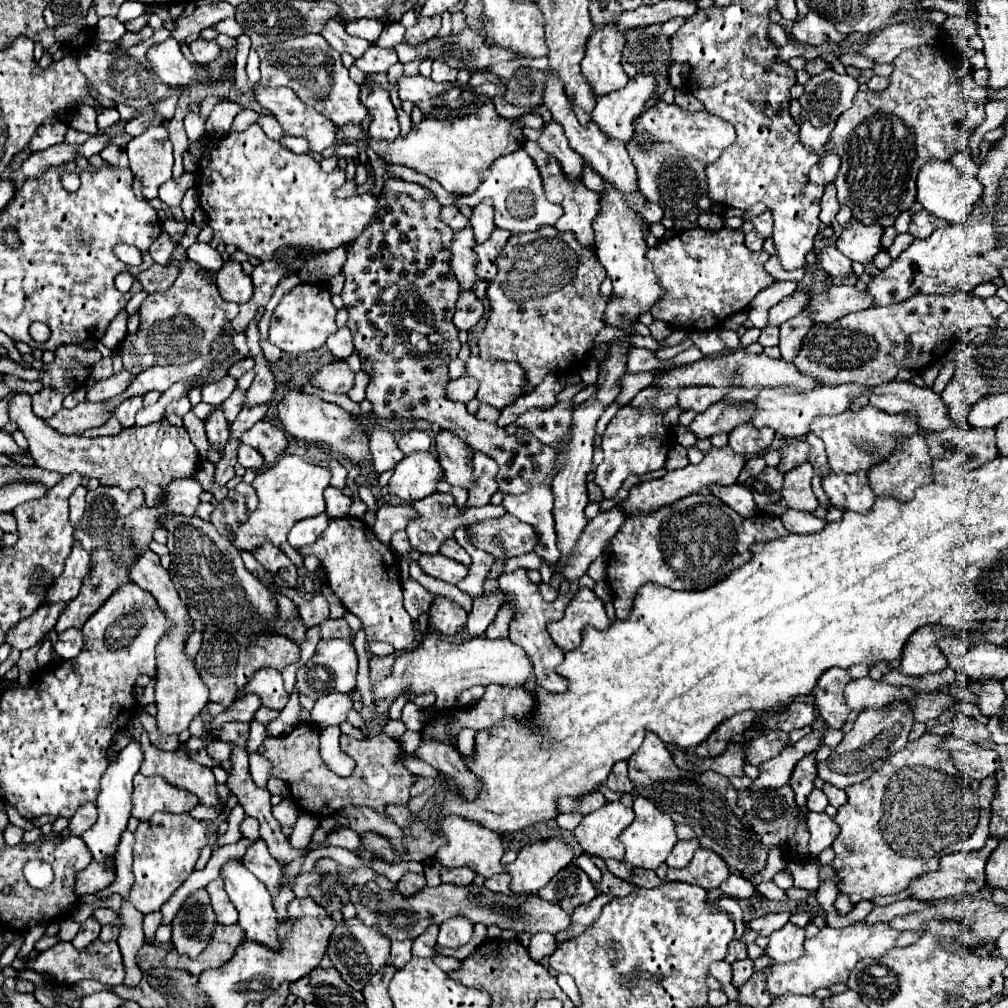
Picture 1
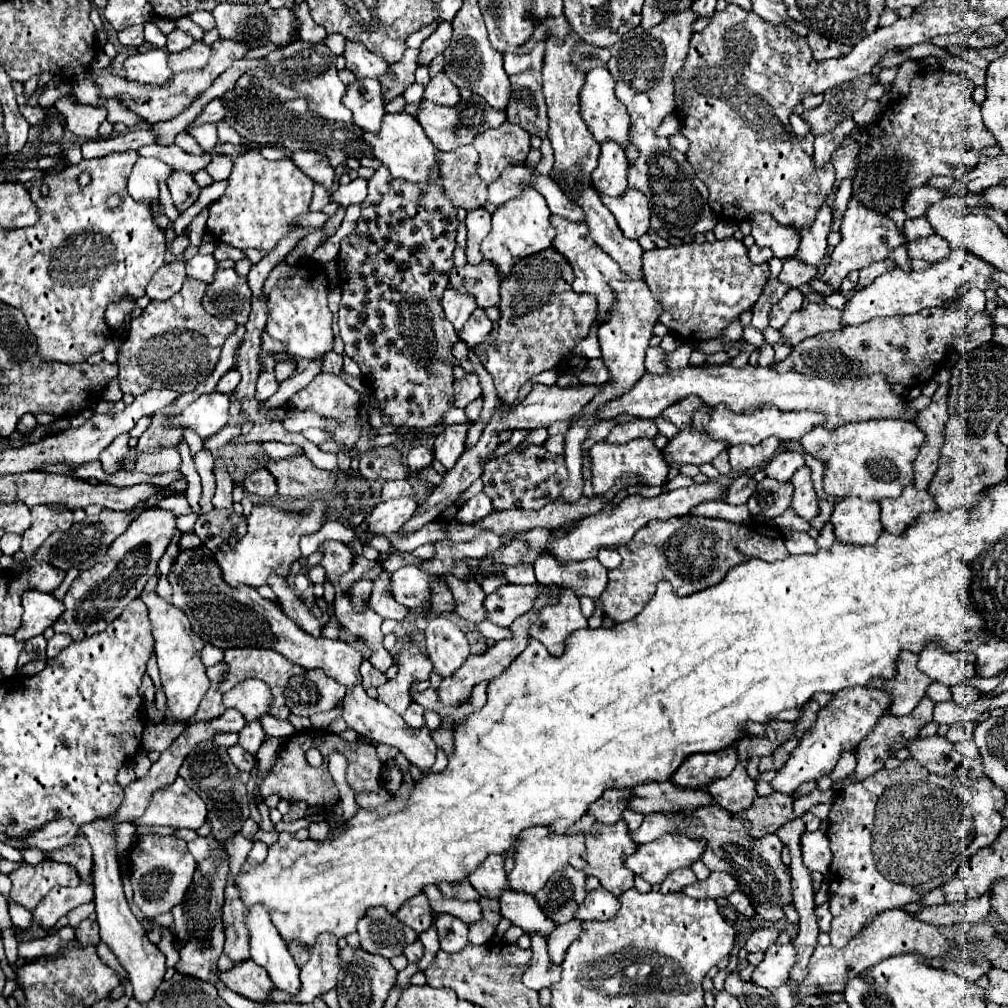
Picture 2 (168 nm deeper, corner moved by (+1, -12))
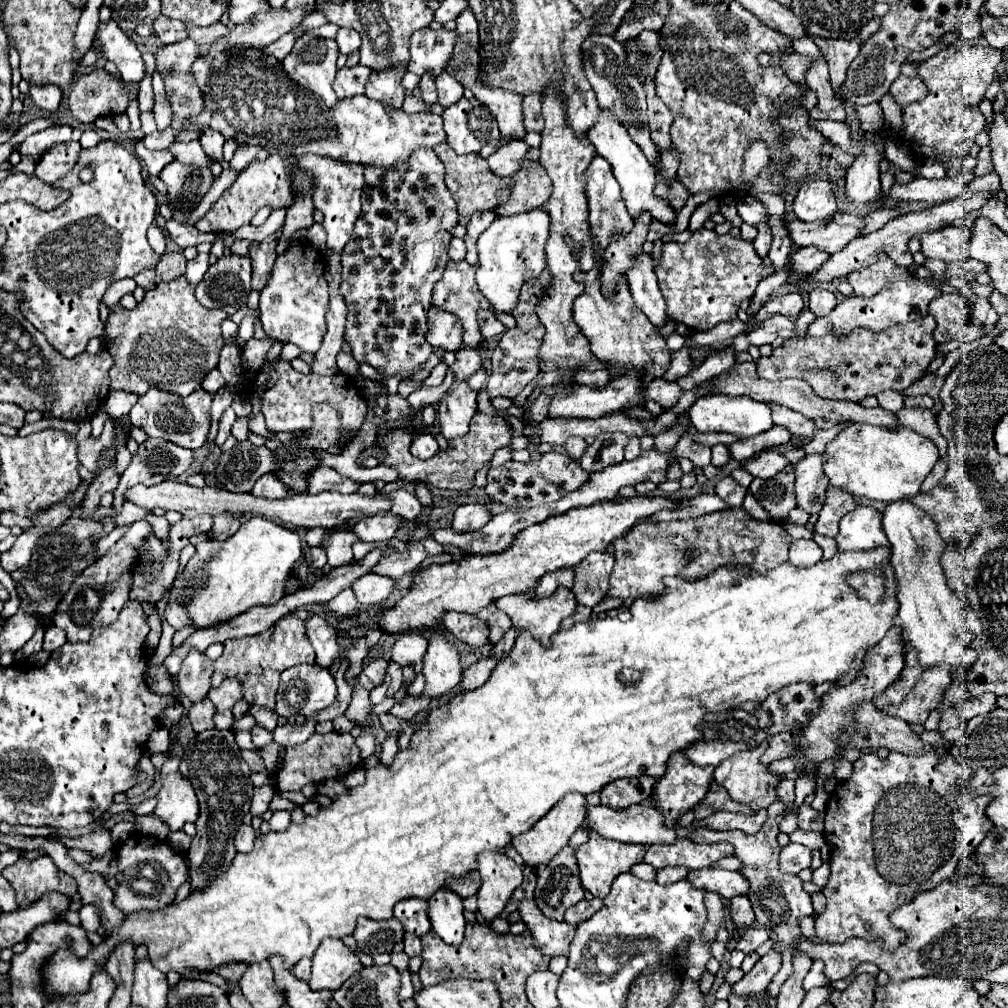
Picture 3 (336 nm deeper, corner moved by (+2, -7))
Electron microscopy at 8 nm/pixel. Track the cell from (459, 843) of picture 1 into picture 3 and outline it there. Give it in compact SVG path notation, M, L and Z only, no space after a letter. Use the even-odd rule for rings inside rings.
M482 852L478 856L482 886L478 890L478 912L494 920L508 904L512 892L522 884L522 866L500 852Z

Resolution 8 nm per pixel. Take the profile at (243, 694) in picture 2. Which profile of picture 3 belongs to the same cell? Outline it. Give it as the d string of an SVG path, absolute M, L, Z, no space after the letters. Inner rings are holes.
M224 680L216 690L210 690L208 692L208 698L212 700L212 704L216 706L216 710L232 710L232 706L242 700L242 688L238 680Z

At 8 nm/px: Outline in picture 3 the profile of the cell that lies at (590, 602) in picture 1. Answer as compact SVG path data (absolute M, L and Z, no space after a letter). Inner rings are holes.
M558 588L552 596L530 600L526 594L504 596L496 600L498 610L508 614L516 630L526 630L544 648L550 646L550 636L560 630L562 620L570 618L576 610L576 598L572 590Z

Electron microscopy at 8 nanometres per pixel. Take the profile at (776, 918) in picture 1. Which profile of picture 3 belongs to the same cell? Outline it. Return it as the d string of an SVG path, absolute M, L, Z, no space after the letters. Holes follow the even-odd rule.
M748 928L748 930L740 936L736 948L748 954L748 952L754 952L754 950L756 950L760 944L764 944L768 938L770 938L770 934L768 934L766 928Z

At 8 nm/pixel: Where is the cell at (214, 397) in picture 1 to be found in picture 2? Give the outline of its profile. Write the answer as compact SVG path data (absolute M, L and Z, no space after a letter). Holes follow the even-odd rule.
M209 393L195 399L183 413L171 421L173 427L191 427L201 439L211 437L229 421L229 397L223 393Z

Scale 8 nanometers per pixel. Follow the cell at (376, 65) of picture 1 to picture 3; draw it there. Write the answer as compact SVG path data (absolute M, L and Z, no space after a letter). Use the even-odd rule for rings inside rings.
M340 28L338 30L338 36L336 36L336 42L340 46L340 52L342 54L352 54L360 48L362 40L360 40L360 34L356 30L348 30L348 28Z

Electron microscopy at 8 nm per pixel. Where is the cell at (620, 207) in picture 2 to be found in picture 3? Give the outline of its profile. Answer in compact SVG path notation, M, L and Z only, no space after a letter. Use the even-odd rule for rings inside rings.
M640 212L640 216L634 218L632 232L628 232L628 236L620 236L612 244L608 244L608 248L604 250L606 264L600 270L600 282L604 288L604 296L608 296L612 292L612 288L616 288L616 278L626 274L626 270L630 268L630 264L632 264L630 258L634 256L634 252L638 252L642 248L642 244L646 240L650 220L652 220L652 216L648 216L646 212Z

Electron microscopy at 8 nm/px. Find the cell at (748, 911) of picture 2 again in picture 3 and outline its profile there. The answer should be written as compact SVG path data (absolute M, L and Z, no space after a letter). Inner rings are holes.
M736 896L730 900L730 916L740 926L750 926L754 922L754 910L746 896Z

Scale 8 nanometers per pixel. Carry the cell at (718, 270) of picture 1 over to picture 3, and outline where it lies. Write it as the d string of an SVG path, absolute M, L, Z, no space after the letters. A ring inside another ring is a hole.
M706 228L696 230L684 244L662 244L662 254L654 270L666 300L666 316L690 330L710 330L720 322L736 320L740 302L750 300L756 284L774 272L772 264L766 270L766 260L754 252L752 242L730 232L720 236Z

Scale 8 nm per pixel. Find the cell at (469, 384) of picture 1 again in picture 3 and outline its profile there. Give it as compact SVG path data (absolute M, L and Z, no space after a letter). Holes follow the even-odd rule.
M460 348L456 352L456 362L450 366L450 370L454 372L454 380L468 380L480 368L482 364L476 348Z

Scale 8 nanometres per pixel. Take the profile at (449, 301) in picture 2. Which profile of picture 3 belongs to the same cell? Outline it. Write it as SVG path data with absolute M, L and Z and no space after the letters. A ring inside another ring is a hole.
M432 306L428 310L428 344L444 350L458 350L462 346L464 328L460 328L460 320L452 316L452 312L444 312L442 308Z

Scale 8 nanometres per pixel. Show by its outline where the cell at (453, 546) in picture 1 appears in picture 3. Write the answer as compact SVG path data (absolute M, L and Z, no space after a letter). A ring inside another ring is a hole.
M488 604L488 608L484 608L484 612L478 612L478 614L476 614L476 618L480 618L480 620L486 622L488 630L490 630L490 636L488 636L488 638L490 638L492 644L498 642L498 640L504 636L504 632L512 626L510 618L504 616L504 614L496 608L496 604Z

